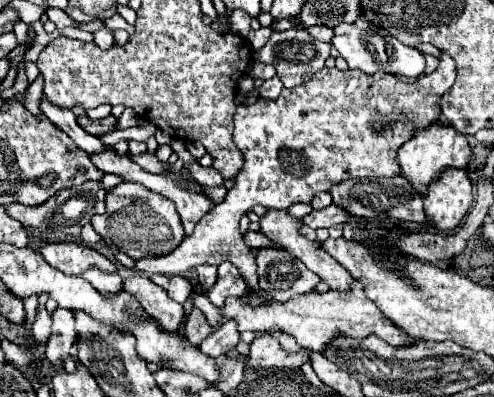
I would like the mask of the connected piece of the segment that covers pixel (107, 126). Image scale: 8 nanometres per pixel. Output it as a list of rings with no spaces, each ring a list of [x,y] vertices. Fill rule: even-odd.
[[[87,115],[79,117],[79,127],[83,127],[83,131],[87,131],[89,135],[103,135],[103,133],[109,133],[113,127],[115,127],[117,119],[115,117],[105,117],[105,119],[99,119],[99,121],[93,121],[89,119]]]

